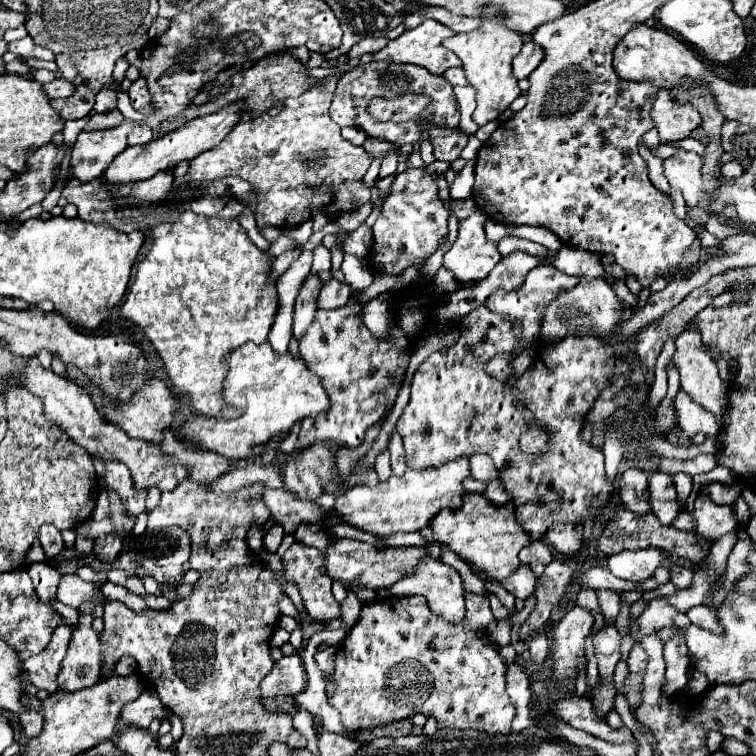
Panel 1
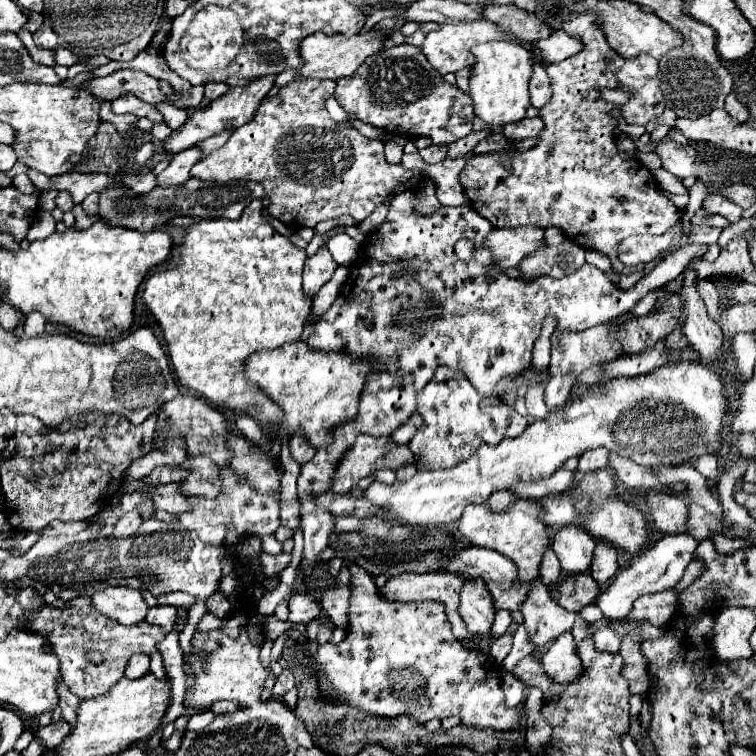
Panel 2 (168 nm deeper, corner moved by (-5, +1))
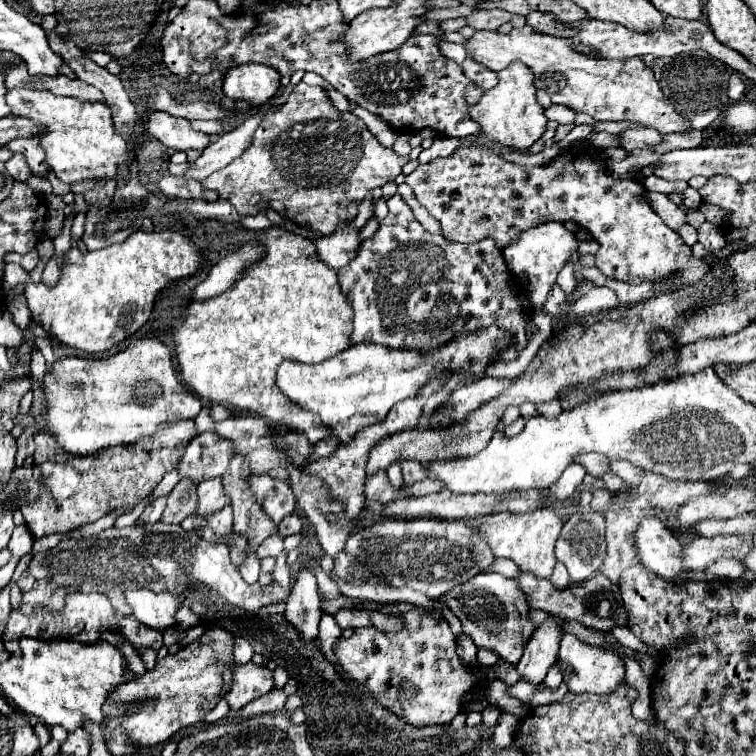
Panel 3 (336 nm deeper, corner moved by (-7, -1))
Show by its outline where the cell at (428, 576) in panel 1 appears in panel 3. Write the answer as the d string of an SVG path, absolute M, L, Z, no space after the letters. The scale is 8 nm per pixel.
M486 572L470 578L466 584L460 586L460 622L464 634L470 636L478 648L496 652L508 664L516 664L520 660L524 644L536 628L526 620L528 610L530 608L520 586L514 580L504 578L502 574Z

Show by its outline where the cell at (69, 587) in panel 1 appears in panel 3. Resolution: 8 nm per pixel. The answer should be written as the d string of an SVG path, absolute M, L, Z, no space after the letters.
M136 588L124 592L132 608L132 616L152 630L164 630L176 624L176 610L182 604L180 596L172 592L155 593L150 589Z

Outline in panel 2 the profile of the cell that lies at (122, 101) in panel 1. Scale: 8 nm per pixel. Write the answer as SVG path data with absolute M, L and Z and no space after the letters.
M154 123L151 129L151 135L156 141L162 142L167 139L172 130L164 123Z

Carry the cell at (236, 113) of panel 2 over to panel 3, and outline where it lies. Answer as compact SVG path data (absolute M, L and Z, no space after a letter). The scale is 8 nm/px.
M250 62L248 66L234 66L222 84L222 92L234 102L246 102L252 108L264 106L280 88L280 74L268 66Z

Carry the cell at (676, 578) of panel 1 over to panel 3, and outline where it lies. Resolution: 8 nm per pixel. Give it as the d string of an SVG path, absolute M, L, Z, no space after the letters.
M720 558L716 562L712 562L708 568L706 568L710 574L722 578L722 580L738 580L744 576L744 564L736 562L736 560L728 560L728 558Z

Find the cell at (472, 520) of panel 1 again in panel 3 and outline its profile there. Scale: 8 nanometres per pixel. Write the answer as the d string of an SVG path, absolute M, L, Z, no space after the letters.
M540 508L532 514L488 514L482 518L480 534L486 538L494 556L510 558L522 572L532 572L536 578L550 578L556 564L554 544L562 530L562 518L552 508Z

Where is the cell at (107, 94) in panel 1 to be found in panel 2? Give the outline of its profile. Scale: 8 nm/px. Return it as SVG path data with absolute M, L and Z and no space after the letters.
M122 96L120 100L114 100L112 102L112 112L116 112L116 114L134 114L138 118L148 118L152 122L164 122L162 114L152 104L136 100L136 96Z

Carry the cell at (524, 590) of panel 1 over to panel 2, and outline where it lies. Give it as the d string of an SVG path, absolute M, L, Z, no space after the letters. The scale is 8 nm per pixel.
M538 578L532 580L532 592L522 606L522 614L528 638L536 648L546 646L554 642L562 632L572 630L572 624L578 616L556 606L548 594L548 588L540 584Z

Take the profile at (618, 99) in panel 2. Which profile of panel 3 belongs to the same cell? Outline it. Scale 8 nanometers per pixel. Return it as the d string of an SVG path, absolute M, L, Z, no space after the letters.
M530 26L512 28L508 34L500 34L498 30L480 30L470 40L466 40L464 48L478 64L482 64L482 66L486 66L490 70L496 70L496 72L502 70L504 66L508 66L514 60L526 64L534 72L536 88L546 90L554 104L564 104L564 106L568 106L568 108L572 108L576 112L586 112L598 122L600 120L630 120L630 122L638 122L638 124L656 128L660 134L680 132L686 126L682 116L678 116L676 110L664 98L664 94L662 94L652 70L646 68L640 58L626 58L626 60L590 58L590 56L584 56L584 54L576 52L572 48L572 44L568 42L568 38L556 38L556 36L538 34Z

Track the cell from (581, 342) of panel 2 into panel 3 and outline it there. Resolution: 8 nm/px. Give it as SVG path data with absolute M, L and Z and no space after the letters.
M560 400L544 402L544 404L538 404L538 412L546 418L556 418L562 412L562 404L560 404Z

